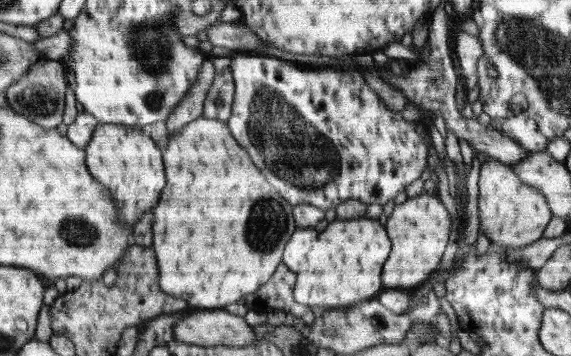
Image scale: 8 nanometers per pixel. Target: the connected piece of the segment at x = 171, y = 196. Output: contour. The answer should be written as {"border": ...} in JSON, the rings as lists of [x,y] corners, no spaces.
{"border":[[[205,116],[198,117],[184,125],[177,133],[168,137],[168,142],[164,151],[164,167],[169,175],[169,187],[165,187],[165,195],[161,195],[161,203],[153,209],[153,249],[157,253],[157,263],[159,263],[159,285],[161,289],[169,295],[184,297],[188,305],[198,307],[201,310],[219,310],[224,309],[226,305],[235,303],[235,301],[246,297],[250,293],[257,291],[262,285],[265,285],[277,266],[282,262],[282,253],[287,248],[288,243],[295,229],[295,221],[291,215],[291,205],[280,192],[276,190],[264,177],[264,173],[253,163],[248,150],[241,147],[232,136],[231,129],[227,122],[218,119],[207,119]]]}

